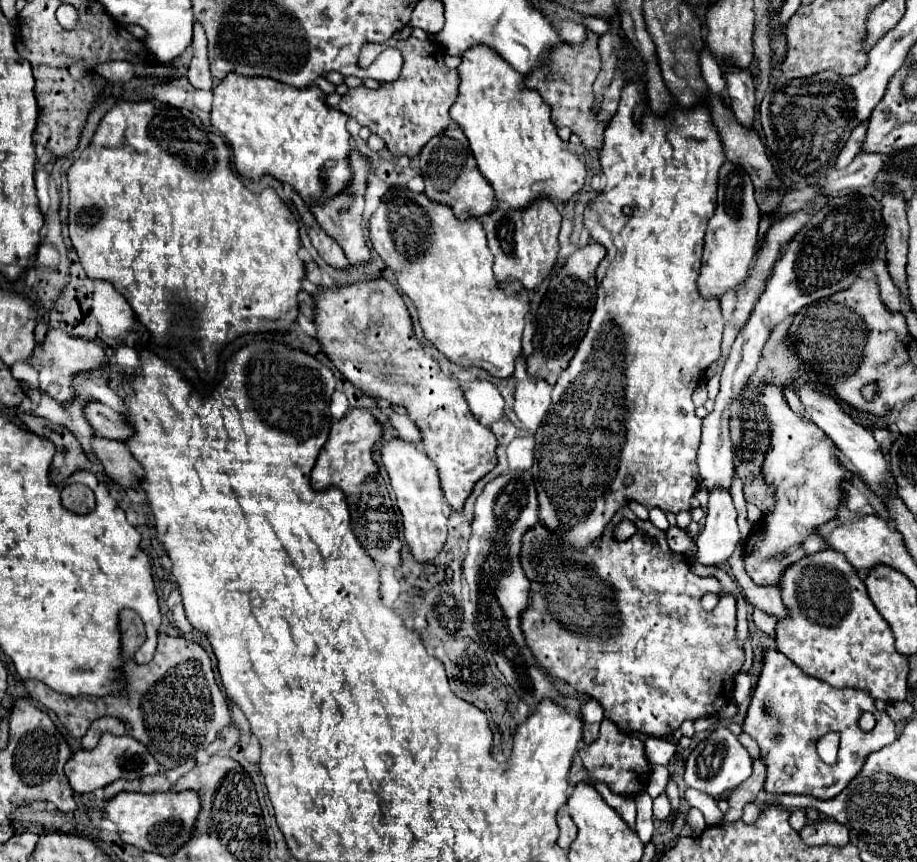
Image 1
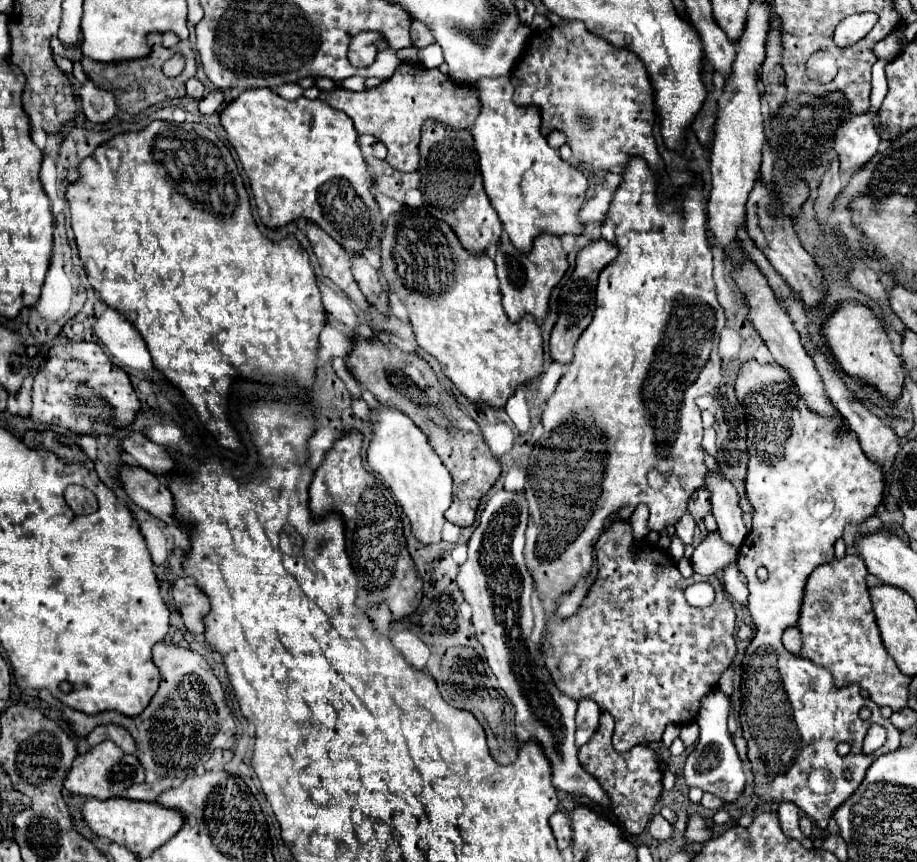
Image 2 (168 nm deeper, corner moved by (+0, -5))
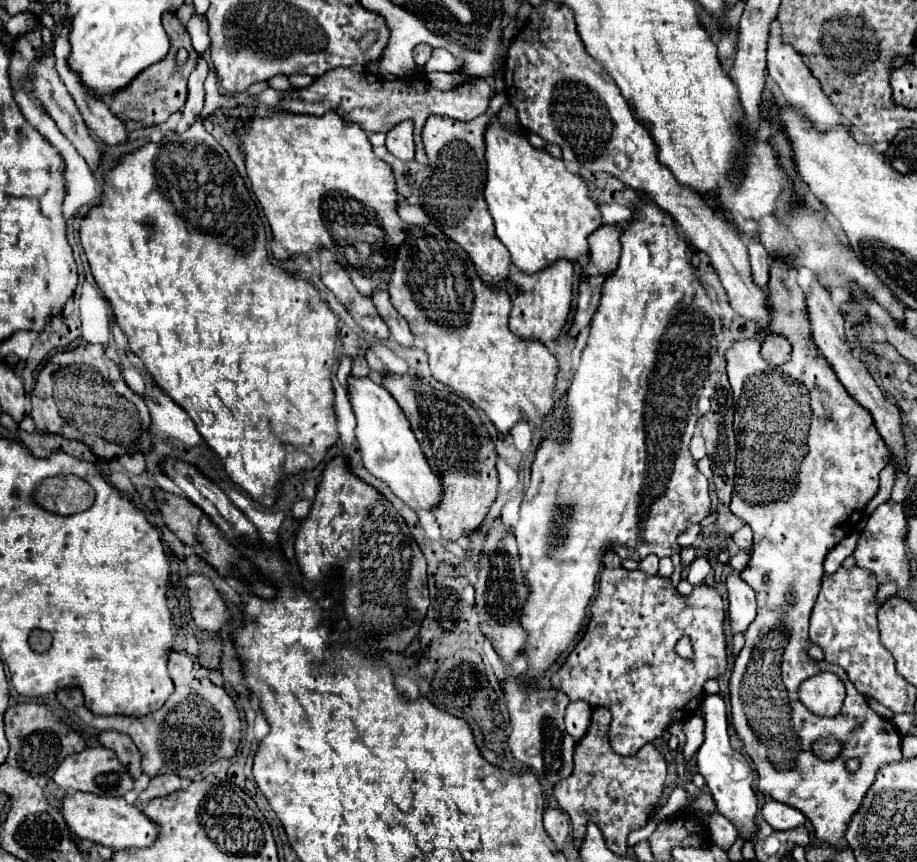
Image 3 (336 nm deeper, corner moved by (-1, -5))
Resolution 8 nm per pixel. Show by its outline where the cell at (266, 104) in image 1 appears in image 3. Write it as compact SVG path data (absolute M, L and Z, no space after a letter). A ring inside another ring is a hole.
M272 112L264 118L260 116L252 118L250 128L238 132L238 138L246 152L246 170L248 178L252 180L252 190L258 202L262 204L262 210L274 234L272 240L274 258L290 260L296 256L310 256L312 252L328 248L346 268L358 292L364 292L370 298L374 290L386 290L388 276L392 274L392 262L394 262L392 258L396 258L396 248L400 248L400 244L404 242L404 224L396 212L398 192L392 168L384 160L378 160L374 156L366 132L360 130L356 124L348 122L344 124L344 120L340 120L336 112L326 112L320 118ZM342 204L350 208L342 208ZM356 208L370 210L376 216L356 216ZM374 218L378 218L380 226L370 224Z

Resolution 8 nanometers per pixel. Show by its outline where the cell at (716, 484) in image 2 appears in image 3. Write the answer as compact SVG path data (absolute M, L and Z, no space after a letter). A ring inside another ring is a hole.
M734 570L728 576L726 588L728 588L728 598L730 598L730 606L728 606L730 628L732 628L734 634L746 632L748 626L752 624L752 620L756 618L756 596L754 596L754 590L748 584L744 584L744 580L740 578L738 570Z

